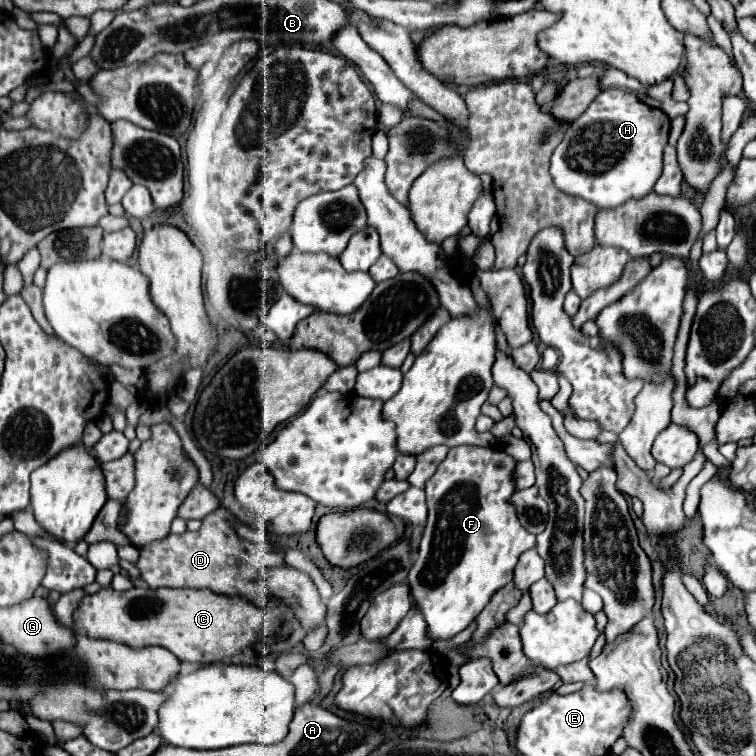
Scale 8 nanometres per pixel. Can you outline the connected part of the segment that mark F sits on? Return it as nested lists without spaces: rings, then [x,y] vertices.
[[[460,445],[450,449],[448,457],[438,465],[438,471],[426,483],[428,523],[420,539],[416,561],[408,573],[408,585],[414,605],[418,605],[418,609],[422,611],[428,623],[428,635],[434,641],[450,639],[462,629],[466,629],[486,607],[492,593],[496,593],[496,589],[512,581],[520,553],[536,545],[536,537],[520,525],[516,507],[510,503],[510,497],[516,491],[516,463],[518,461],[510,457],[506,451],[502,451],[500,445]]]

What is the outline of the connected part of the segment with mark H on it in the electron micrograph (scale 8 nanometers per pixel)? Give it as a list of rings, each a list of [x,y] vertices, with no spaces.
[[[604,89],[592,105],[572,123],[564,141],[554,149],[550,161],[550,173],[554,183],[564,193],[574,197],[582,197],[594,203],[598,209],[616,209],[618,205],[626,203],[628,199],[640,199],[648,195],[662,173],[662,153],[668,145],[668,129],[670,119],[656,107],[642,103],[636,93],[628,93],[622,89]]]

